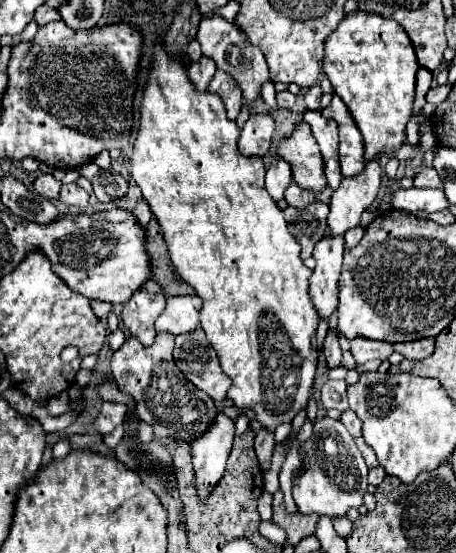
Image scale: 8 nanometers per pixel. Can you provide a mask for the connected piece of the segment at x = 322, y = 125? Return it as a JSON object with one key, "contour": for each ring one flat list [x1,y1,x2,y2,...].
{"contour":[[304,111,304,121,310,125,322,157,324,157,324,171,326,171,326,179,328,185,332,189,338,189,342,173,340,173,340,165,338,165,338,127,336,121,330,121,326,117,322,117,322,111]]}

